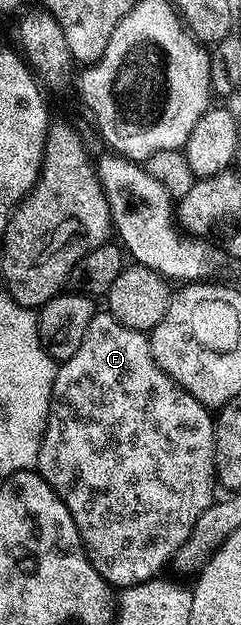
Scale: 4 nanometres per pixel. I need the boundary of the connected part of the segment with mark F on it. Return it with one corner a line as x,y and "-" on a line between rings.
108,311
95,312
92,323
88,323
88,331
84,331
84,343
80,343
76,355
72,355
72,359
61,362
57,366
54,374
54,386
52,387
52,395
50,396
50,410
46,416
46,430
42,436
40,443
40,455
38,456
38,464
36,466
37,472
42,474
42,477
52,488
56,491
58,498
66,503
68,511
72,515
72,519
78,528
78,534
82,540
83,545
86,546
87,553
90,554
90,562
96,567
96,571
103,577
111,587
125,587
128,585
139,585
145,581
157,578
158,573
167,564
168,566
173,562
175,555
178,553
178,548
188,539
188,535
192,531
192,527
196,527
196,519
200,519
200,515
204,515
204,511
215,500
216,494
216,478
214,475
214,422
215,418
212,416
211,410
207,409
205,405
201,405
194,396
191,395
184,387
180,387
170,378
168,374
162,370
156,363
156,359
152,355
152,347
150,346
150,338
141,329
133,329
132,327
124,327
116,318

